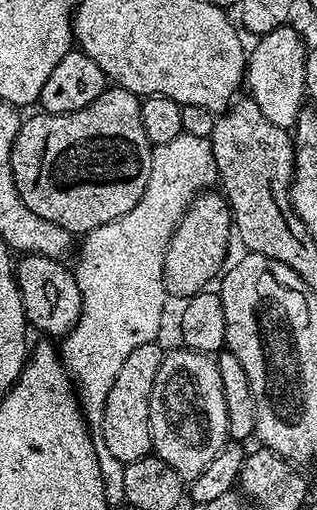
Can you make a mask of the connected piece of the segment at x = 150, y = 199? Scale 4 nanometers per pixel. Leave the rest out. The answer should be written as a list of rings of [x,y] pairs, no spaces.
[[[175,136],[175,140],[170,140],[168,144],[159,144],[153,148],[151,176],[147,176],[147,188],[139,204],[135,204],[131,212],[89,231],[80,239],[79,249],[75,254],[75,273],[81,293],[81,315],[73,331],[65,335],[60,343],[59,353],[65,369],[75,383],[81,413],[85,415],[90,427],[100,427],[103,404],[107,404],[107,396],[111,393],[111,387],[119,377],[127,356],[131,356],[131,352],[135,352],[135,348],[142,344],[158,341],[157,333],[161,330],[161,317],[165,314],[165,302],[167,303],[163,284],[163,260],[167,244],[193,199],[208,191],[212,187],[209,185],[212,182],[214,185],[217,181],[217,165],[213,145],[209,140],[203,136]]]

